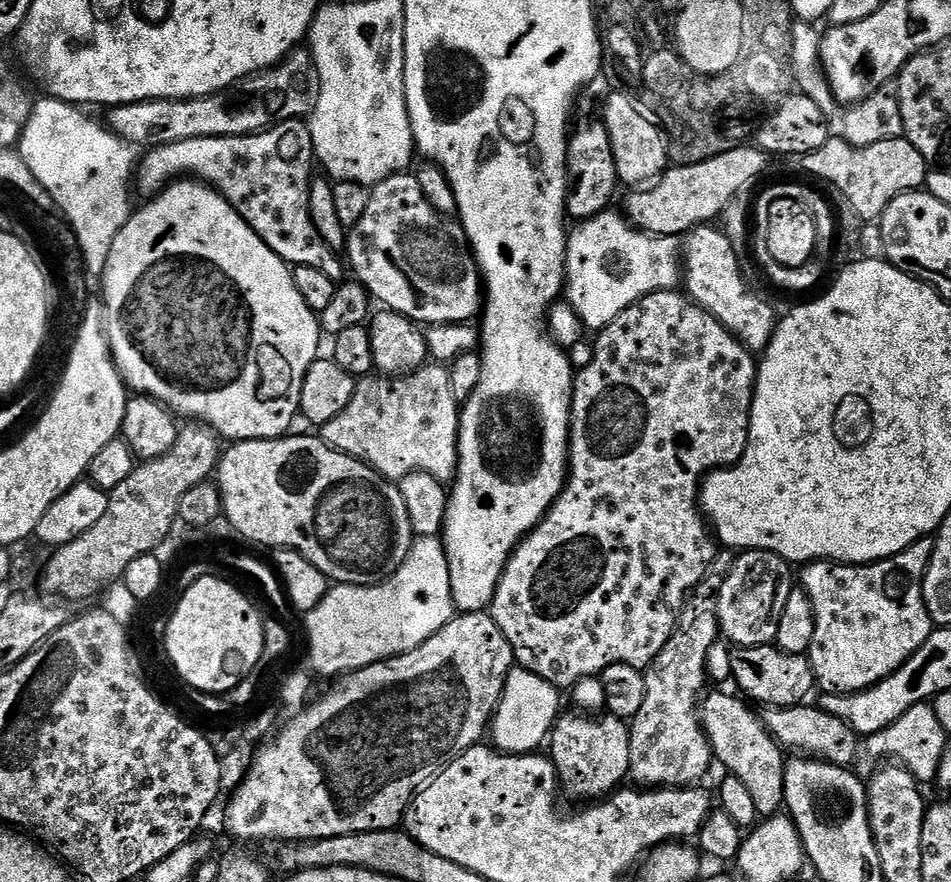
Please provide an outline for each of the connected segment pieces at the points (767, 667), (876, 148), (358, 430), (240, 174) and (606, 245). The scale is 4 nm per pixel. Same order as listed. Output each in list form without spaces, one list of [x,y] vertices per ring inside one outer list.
[[[775,643],[745,648],[733,647],[730,654],[730,670],[734,684],[741,688],[739,691],[749,701],[757,700],[758,703],[764,704],[763,706],[773,708],[794,708],[805,703],[809,699],[807,696],[814,692],[816,683],[812,663],[808,661],[807,655],[795,656],[783,652]]]
[[[830,138],[826,146],[803,157],[802,164],[808,172],[829,180],[864,222],[883,216],[886,206],[904,192],[914,192],[925,187],[930,165],[906,138],[874,142],[865,148],[850,145],[843,138]]]
[[[423,366],[408,376],[395,378],[385,378],[380,374],[363,377],[356,385],[354,398],[350,398],[350,406],[346,406],[338,418],[330,418],[330,422],[322,425],[322,439],[331,448],[361,460],[393,482],[400,481],[411,472],[425,472],[441,482],[451,481],[458,462],[461,405],[454,398],[454,390],[450,390],[449,369],[444,366],[430,367]]]
[[[289,122],[286,124],[278,124],[274,128],[269,128],[267,132],[259,132],[253,136],[231,136],[230,138],[186,138],[186,142],[174,142],[170,146],[162,146],[161,148],[153,148],[143,153],[142,159],[138,164],[138,171],[134,177],[135,187],[144,198],[155,198],[168,187],[169,184],[181,178],[195,178],[203,183],[211,184],[221,196],[226,198],[226,202],[230,202],[230,206],[234,206],[234,210],[242,219],[244,219],[253,230],[258,234],[258,238],[262,238],[262,242],[266,242],[266,246],[270,246],[270,250],[274,250],[274,254],[278,254],[289,266],[301,268],[302,266],[310,266],[314,270],[322,270],[322,274],[326,274],[331,280],[340,282],[345,279],[344,268],[346,272],[346,264],[339,260],[337,253],[327,244],[322,237],[320,231],[316,229],[316,223],[312,220],[312,207],[310,206],[310,190],[314,173],[312,173],[312,164],[314,165],[314,149],[312,147],[312,129],[304,122]]]
[[[609,210],[583,221],[568,240],[568,267],[566,269],[566,302],[578,314],[588,330],[610,326],[618,314],[634,306],[642,298],[655,292],[672,290],[682,278],[682,244],[675,236],[654,236],[629,220],[627,215]]]

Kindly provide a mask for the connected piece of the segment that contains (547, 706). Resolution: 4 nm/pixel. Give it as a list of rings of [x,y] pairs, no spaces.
[[[516,666],[508,673],[504,683],[504,692],[500,695],[500,705],[490,725],[490,740],[501,752],[513,754],[532,754],[540,743],[549,739],[552,725],[561,715],[561,693],[550,682],[538,678],[538,674],[527,672]]]

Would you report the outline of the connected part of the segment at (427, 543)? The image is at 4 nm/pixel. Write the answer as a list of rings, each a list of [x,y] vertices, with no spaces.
[[[417,536],[413,539],[406,562],[402,562],[400,569],[389,580],[383,580],[380,584],[336,584],[329,587],[322,602],[318,602],[318,606],[307,613],[308,660],[312,663],[311,671],[339,678],[374,662],[406,654],[422,646],[426,638],[438,634],[438,630],[442,630],[442,626],[446,626],[446,622],[450,622],[457,612],[450,590],[450,572],[443,539],[440,536]]]

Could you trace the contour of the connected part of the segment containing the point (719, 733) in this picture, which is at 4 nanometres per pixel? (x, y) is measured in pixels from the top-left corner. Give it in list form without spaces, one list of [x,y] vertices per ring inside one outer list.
[[[710,692],[702,700],[702,727],[712,744],[713,757],[725,768],[725,773],[743,782],[761,818],[777,815],[784,808],[785,753],[769,734],[763,719],[759,715],[755,716],[739,695],[736,697],[728,692]]]

